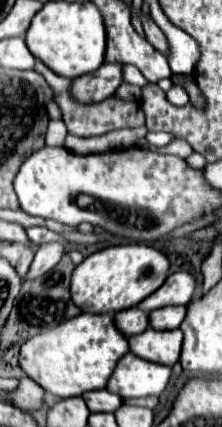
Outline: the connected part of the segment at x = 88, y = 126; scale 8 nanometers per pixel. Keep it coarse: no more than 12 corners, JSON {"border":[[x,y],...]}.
{"border":[[39,71],[71,135],[95,137],[145,123],[135,101],[109,97],[85,105],[71,97],[71,79]]}

